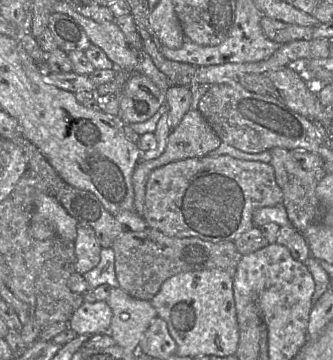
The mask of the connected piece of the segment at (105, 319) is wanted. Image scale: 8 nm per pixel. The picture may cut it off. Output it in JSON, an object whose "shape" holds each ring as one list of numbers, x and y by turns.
{"shape":[[105,301,83,302,68,321,68,328,77,335,97,335,108,333,112,320,112,310]]}

